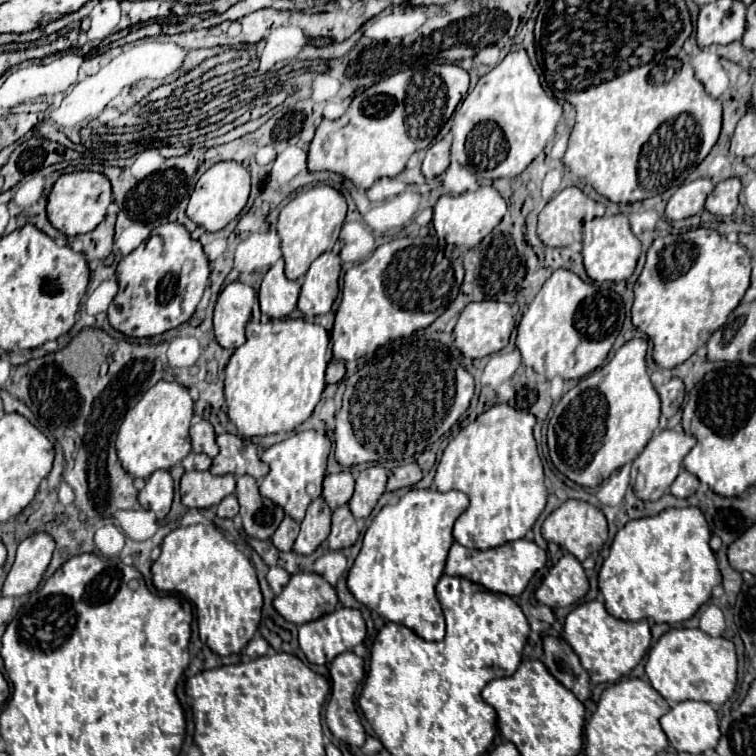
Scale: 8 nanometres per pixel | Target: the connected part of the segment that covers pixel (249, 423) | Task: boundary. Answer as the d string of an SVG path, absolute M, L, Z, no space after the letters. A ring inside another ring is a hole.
M305 319L247 323L247 341L235 349L224 370L227 413L241 435L255 437L293 431L311 415L325 387L327 343L329 333Z

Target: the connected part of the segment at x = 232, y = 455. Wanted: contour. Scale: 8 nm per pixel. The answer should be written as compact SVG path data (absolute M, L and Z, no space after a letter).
M223 433L217 435L217 445L219 445L219 455L213 459L211 473L213 475L251 475L255 479L265 477L269 467L257 455L257 447L239 435Z

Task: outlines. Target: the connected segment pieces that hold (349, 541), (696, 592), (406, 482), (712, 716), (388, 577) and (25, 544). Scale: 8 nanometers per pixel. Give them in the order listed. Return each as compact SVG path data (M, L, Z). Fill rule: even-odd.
M347 505L337 507L333 511L333 523L331 523L331 533L327 537L329 549L345 549L351 547L359 537L359 529L355 525L355 517L349 511Z
M699 507L665 509L653 517L633 519L621 527L611 543L611 553L599 571L599 591L605 597L607 611L623 621L653 619L655 623L683 623L709 601L715 585L721 583L717 559L709 547L709 527Z
M407 463L399 465L389 471L389 481L387 481L387 491L395 491L401 487L411 487L421 479L421 467L417 463Z
M701 701L677 703L661 717L661 727L671 747L685 753L703 753L721 737L715 709Z
M409 489L403 497L399 497L397 503L385 505L373 517L363 537L363 547L347 575L347 587L355 595L355 599L367 605L369 609L377 611L383 619L413 629L419 637L427 641L441 641L445 637L445 619L435 595L435 585L443 575L447 553L453 543L451 535L453 523L465 511L467 505L469 499L465 493L461 491L441 493L437 489Z
M35 533L23 539L17 549L17 559L3 583L3 595L17 597L37 589L51 561L53 549L55 541L47 533Z

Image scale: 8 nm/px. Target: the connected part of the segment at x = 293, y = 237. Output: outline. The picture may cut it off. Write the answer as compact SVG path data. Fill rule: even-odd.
M317 185L297 197L293 197L279 215L277 221L277 231L281 237L281 251L283 251L283 259L285 259L285 275L289 279L299 279L305 275L305 271L309 269L309 265L313 263L313 259L317 259L317 255L331 251L341 225L345 221L345 213L347 213L347 203L345 197L329 187L329 185Z

